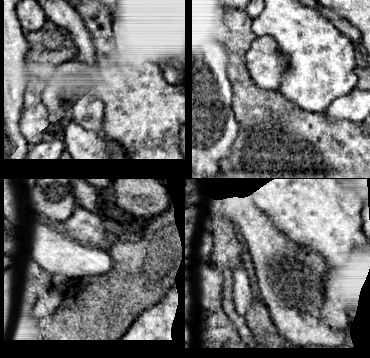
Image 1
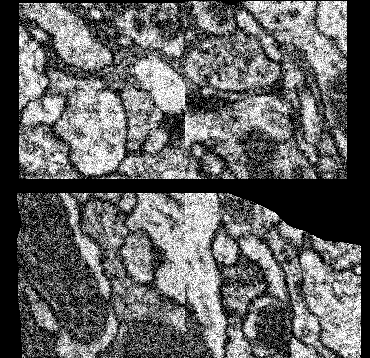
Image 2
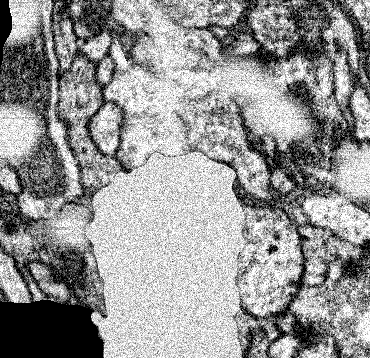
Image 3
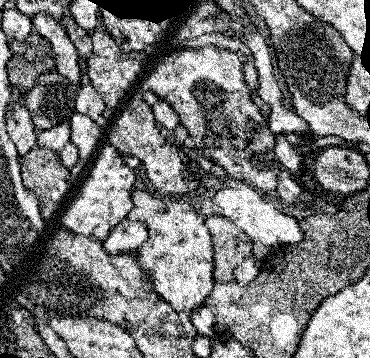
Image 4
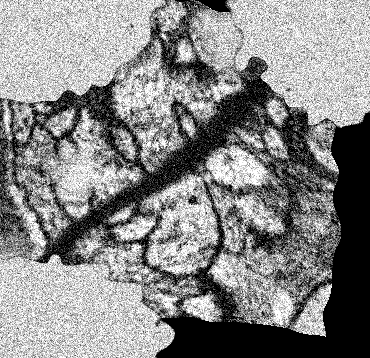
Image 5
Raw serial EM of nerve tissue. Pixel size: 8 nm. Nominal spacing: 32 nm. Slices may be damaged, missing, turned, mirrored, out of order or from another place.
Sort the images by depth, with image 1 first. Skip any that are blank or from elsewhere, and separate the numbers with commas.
1, 2, 4, 3, 5

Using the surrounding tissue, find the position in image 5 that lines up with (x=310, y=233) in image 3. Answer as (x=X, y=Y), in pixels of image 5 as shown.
(x=219, y=193)

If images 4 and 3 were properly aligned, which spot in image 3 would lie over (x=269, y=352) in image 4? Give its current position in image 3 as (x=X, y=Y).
(x=353, y=349)

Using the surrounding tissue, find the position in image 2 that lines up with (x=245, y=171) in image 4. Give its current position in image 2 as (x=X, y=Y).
(x=153, y=41)

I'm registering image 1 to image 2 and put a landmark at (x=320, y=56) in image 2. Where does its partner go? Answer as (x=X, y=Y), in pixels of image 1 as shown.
(x=254, y=228)

